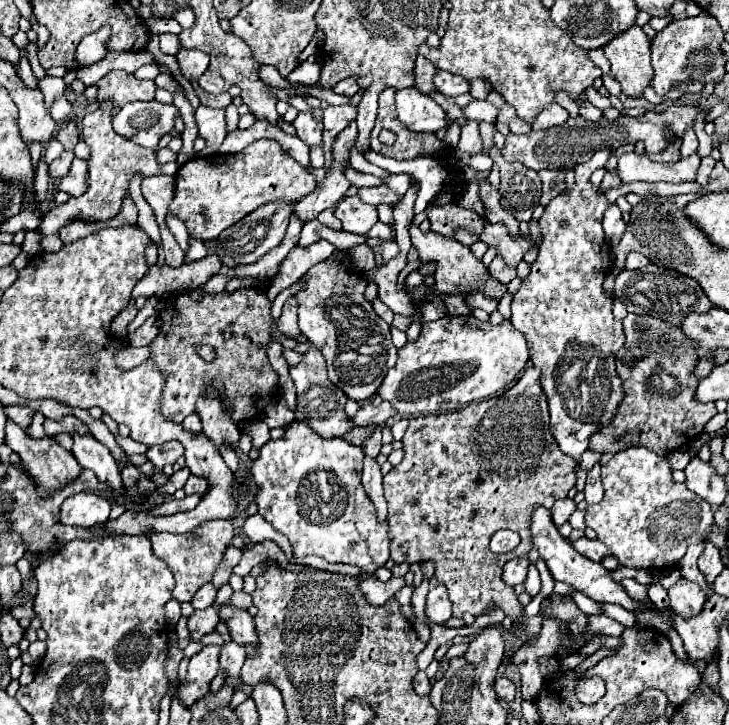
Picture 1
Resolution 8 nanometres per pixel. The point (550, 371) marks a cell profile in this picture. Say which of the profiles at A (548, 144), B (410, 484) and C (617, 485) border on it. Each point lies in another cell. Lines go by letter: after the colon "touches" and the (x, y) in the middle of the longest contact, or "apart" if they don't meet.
A: touches (592, 155)
B: touches (549, 414)
C: apart

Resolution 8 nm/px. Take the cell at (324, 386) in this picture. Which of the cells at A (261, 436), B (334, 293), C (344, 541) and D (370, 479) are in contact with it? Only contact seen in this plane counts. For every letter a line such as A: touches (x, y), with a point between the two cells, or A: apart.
A: apart
B: touches (327, 372)
C: touches (319, 433)
D: apart

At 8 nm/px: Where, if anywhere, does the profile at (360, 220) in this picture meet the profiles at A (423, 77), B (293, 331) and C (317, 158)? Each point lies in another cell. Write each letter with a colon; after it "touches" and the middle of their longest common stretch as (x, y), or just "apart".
A: apart
B: apart
C: apart

